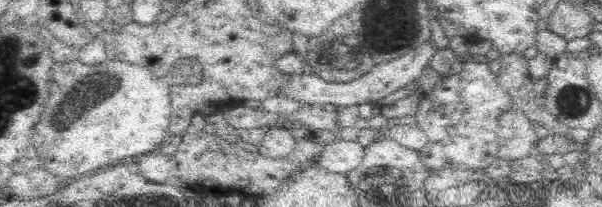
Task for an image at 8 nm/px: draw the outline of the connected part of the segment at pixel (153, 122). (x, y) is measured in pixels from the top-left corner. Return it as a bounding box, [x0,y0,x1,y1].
[33,62,172,181]

